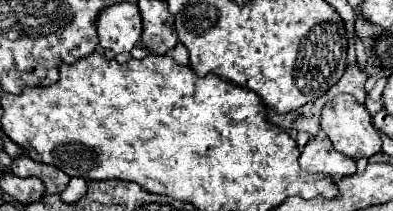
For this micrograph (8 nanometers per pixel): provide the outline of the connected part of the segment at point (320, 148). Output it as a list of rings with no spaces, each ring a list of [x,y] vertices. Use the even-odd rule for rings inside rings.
[[[309,138],[305,144],[299,164],[305,172],[321,172],[321,174],[331,174],[335,180],[341,180],[345,176],[351,176],[357,172],[355,160],[347,158],[345,154],[339,154],[327,138]]]

